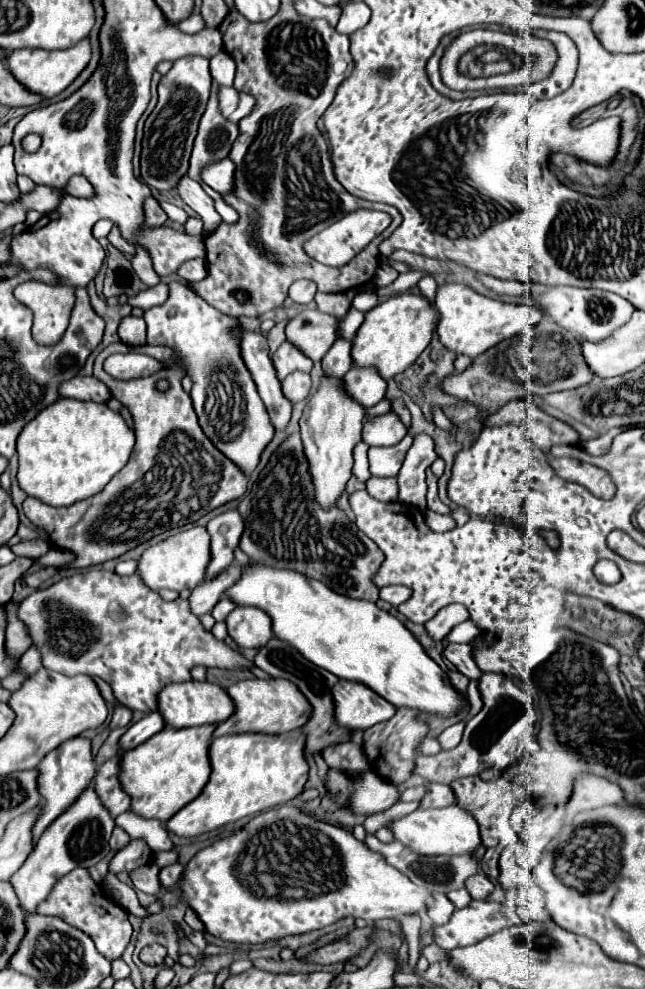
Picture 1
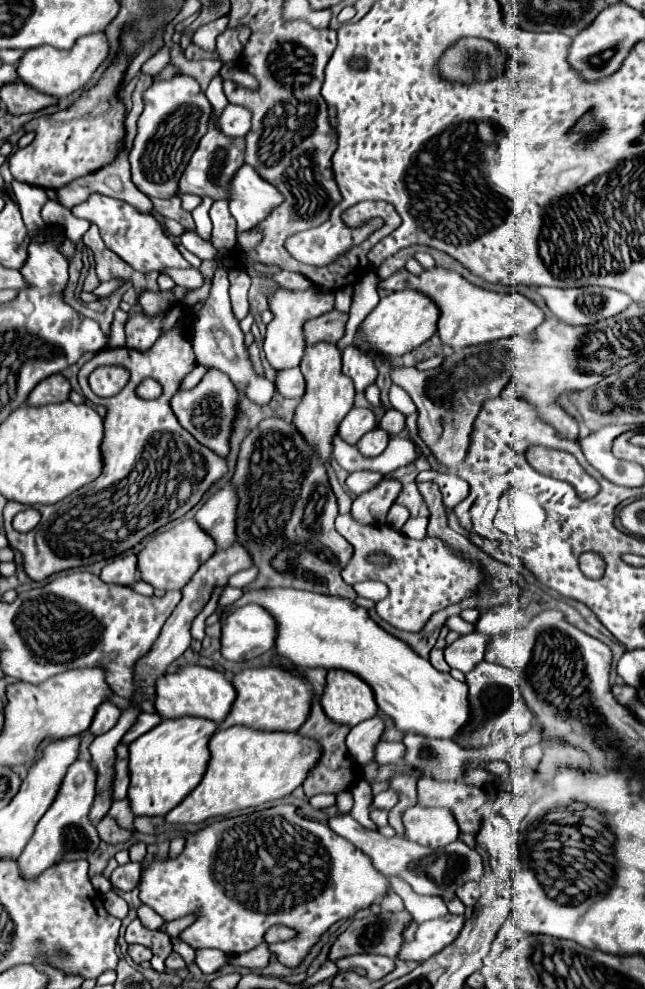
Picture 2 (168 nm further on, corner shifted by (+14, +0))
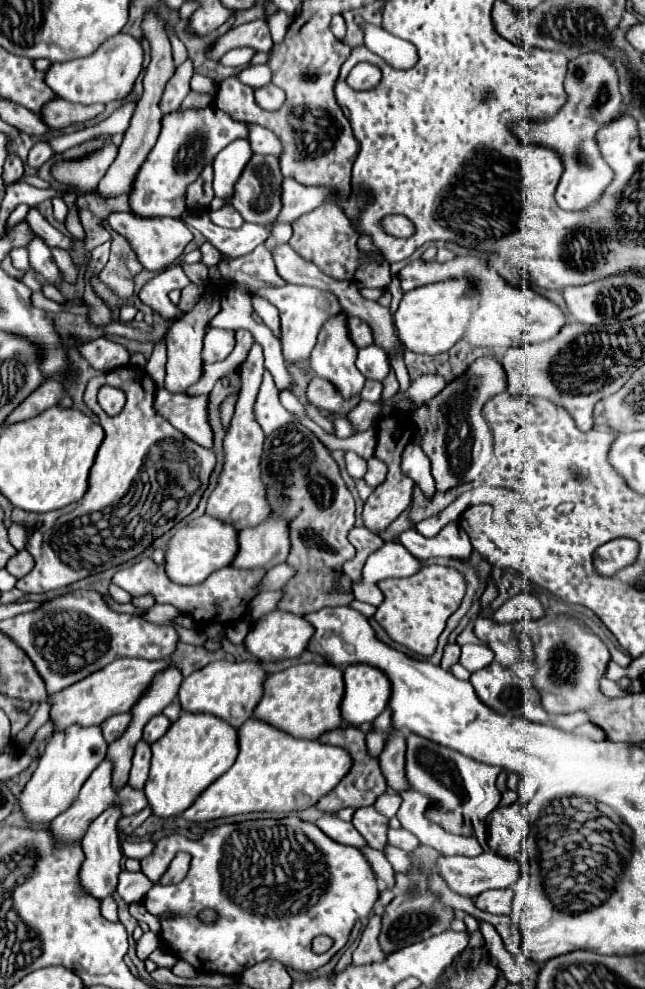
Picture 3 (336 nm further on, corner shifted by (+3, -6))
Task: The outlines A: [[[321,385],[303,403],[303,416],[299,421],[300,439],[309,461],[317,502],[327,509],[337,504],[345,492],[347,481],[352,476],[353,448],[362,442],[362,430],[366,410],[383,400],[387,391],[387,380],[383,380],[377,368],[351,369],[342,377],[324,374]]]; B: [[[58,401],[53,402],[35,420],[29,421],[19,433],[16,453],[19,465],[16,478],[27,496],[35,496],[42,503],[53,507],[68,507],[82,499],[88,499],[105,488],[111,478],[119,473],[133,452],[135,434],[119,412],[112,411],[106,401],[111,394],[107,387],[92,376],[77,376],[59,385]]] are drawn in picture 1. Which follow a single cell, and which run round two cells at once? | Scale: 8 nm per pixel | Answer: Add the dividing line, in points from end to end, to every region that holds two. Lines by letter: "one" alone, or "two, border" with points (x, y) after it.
A: two, border (342, 378), (343, 387), (346, 391), (366, 409)
B: two, border (59, 398), (76, 398), (104, 403)

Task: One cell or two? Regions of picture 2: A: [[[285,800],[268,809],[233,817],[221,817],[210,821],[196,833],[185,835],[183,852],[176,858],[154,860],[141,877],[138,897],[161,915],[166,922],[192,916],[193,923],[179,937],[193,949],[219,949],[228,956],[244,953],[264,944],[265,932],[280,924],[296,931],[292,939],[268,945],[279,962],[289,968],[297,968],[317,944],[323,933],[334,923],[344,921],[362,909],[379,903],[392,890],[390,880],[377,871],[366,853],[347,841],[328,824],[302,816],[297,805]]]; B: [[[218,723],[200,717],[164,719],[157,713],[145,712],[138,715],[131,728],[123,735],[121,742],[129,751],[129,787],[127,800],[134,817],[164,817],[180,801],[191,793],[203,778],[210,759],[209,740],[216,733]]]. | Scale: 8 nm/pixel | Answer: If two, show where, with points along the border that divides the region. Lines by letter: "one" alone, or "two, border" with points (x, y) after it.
A: one
B: two, border (162, 720), (144, 733), (127, 745)

